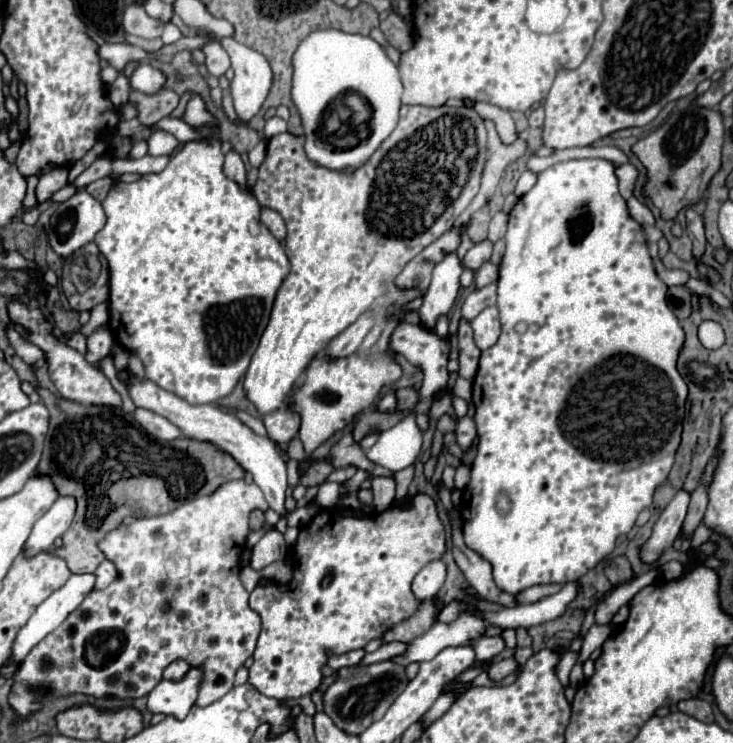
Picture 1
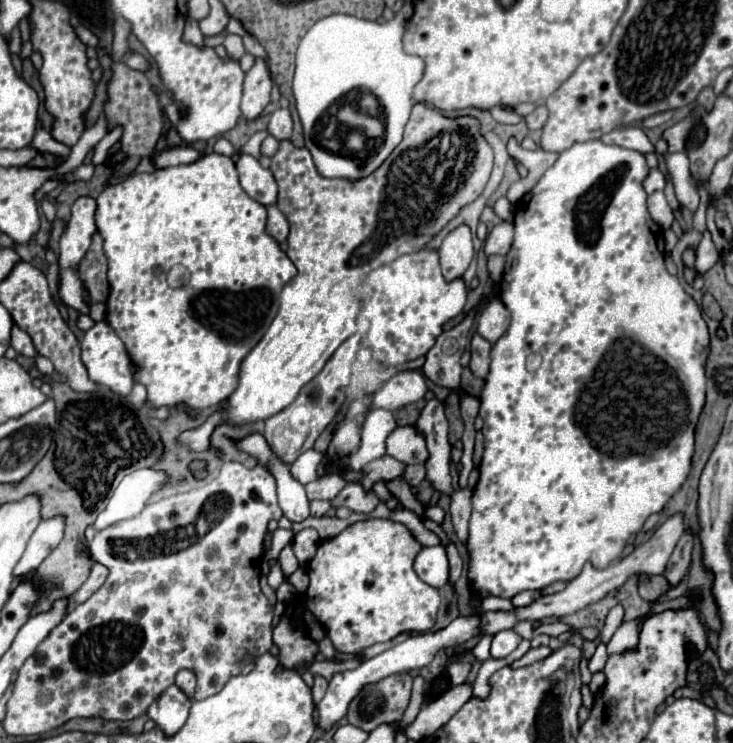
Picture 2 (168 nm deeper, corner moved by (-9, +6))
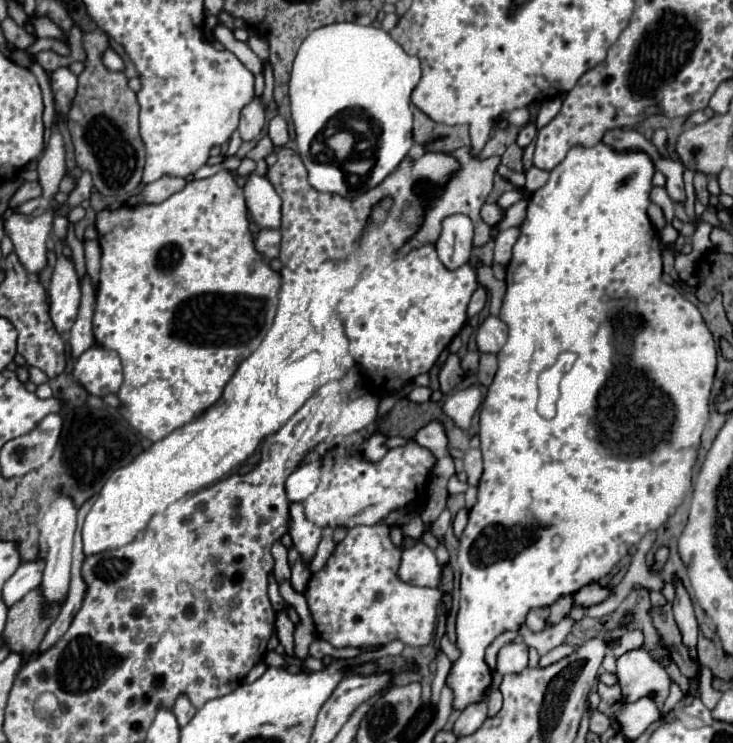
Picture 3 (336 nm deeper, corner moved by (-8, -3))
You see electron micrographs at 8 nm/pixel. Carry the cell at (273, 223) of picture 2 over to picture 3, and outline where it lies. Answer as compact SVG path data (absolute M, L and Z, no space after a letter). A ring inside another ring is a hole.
M261 229L255 247L265 259L273 259L279 257L279 243L281 243L281 233L277 229Z

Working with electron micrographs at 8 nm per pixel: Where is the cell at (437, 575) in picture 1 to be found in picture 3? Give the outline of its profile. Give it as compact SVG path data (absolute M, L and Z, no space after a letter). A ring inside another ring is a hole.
M421 539L409 547L403 549L401 567L397 575L411 585L423 585L423 587L439 587L441 583L441 565L433 553Z

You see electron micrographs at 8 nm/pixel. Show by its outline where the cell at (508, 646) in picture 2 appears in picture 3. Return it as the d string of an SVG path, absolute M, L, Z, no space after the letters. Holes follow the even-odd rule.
M507 643L497 653L497 671L505 673L519 673L527 667L527 645L525 643Z

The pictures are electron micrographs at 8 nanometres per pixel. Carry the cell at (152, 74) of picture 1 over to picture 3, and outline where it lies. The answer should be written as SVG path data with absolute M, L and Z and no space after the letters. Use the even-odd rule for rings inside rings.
M107 49L107 51L105 51L105 55L103 55L103 63L105 63L105 67L111 69L111 71L125 71L125 63L123 63L123 59L121 59L113 49Z

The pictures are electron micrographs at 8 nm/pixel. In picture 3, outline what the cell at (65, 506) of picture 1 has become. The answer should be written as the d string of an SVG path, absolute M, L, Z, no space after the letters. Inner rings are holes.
M39 559L31 563L21 563L19 569L13 573L13 577L3 587L3 601L7 605L17 603L27 591L39 587L41 577L43 577L43 565L39 565Z

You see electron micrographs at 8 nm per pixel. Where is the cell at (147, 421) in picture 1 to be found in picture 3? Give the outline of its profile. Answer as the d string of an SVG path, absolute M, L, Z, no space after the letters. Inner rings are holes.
M91 345L73 365L73 377L97 397L117 393L123 383L119 355L101 345Z

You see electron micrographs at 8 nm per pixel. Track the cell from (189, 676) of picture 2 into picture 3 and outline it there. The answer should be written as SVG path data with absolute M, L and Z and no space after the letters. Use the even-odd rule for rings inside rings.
M179 695L179 697L177 697L177 701L175 701L175 705L173 705L173 713L177 715L177 721L179 721L181 727L191 721L191 717L195 715L195 711L197 711L197 709L191 705L191 701L189 701L187 695Z

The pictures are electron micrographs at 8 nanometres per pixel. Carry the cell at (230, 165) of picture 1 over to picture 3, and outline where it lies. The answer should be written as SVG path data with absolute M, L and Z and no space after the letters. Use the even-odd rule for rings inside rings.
M251 173L243 187L247 209L259 227L279 229L281 223L281 197L275 193L267 177Z

